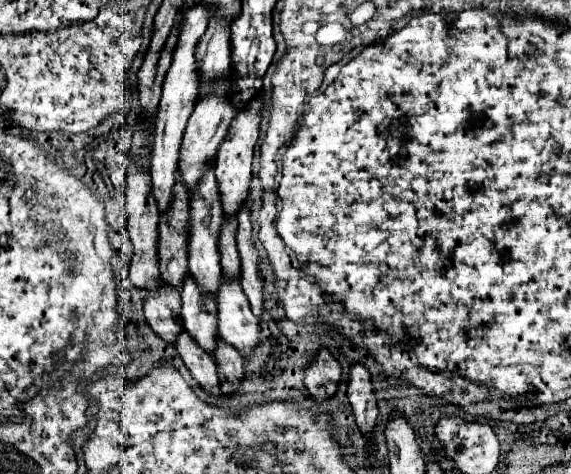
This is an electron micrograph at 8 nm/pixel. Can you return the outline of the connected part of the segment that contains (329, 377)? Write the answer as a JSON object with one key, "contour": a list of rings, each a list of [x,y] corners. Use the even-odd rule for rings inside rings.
{"contour":[[[320,349],[316,361],[304,369],[308,395],[314,401],[324,401],[336,395],[340,385],[340,375],[342,375],[340,363],[326,349]]]}

